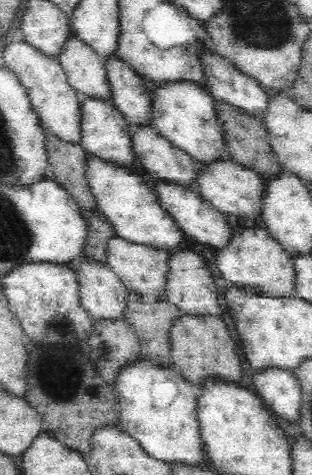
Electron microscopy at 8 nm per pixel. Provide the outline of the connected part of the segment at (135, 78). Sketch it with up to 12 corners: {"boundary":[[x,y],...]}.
{"boundary":[[115,54],[101,60],[108,99],[152,126],[149,84]]}

